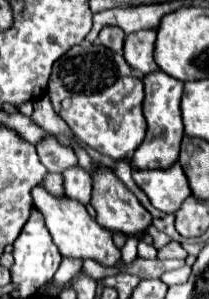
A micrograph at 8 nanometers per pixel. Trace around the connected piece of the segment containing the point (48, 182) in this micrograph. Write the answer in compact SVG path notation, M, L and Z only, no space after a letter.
M47 172L45 178L39 182L39 186L43 186L51 196L55 198L63 198L65 196L65 188L63 188L63 176L61 174L51 174Z

